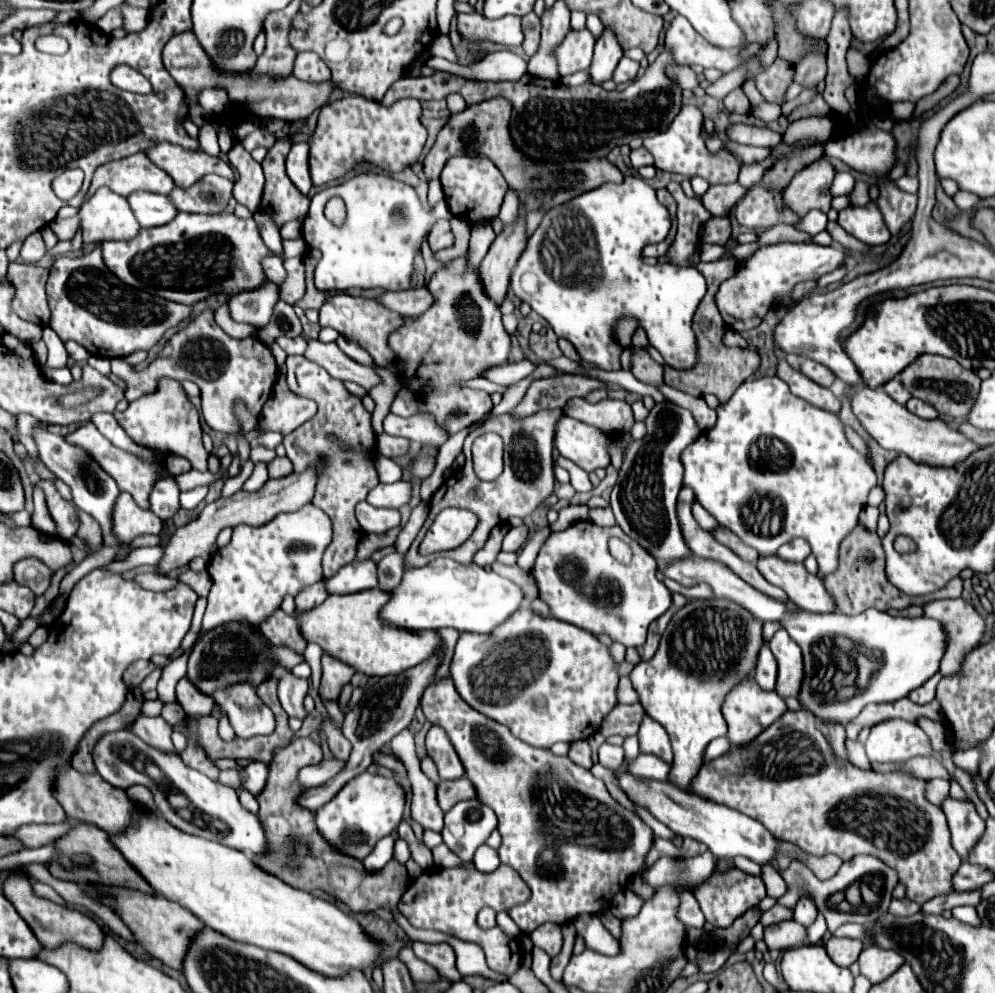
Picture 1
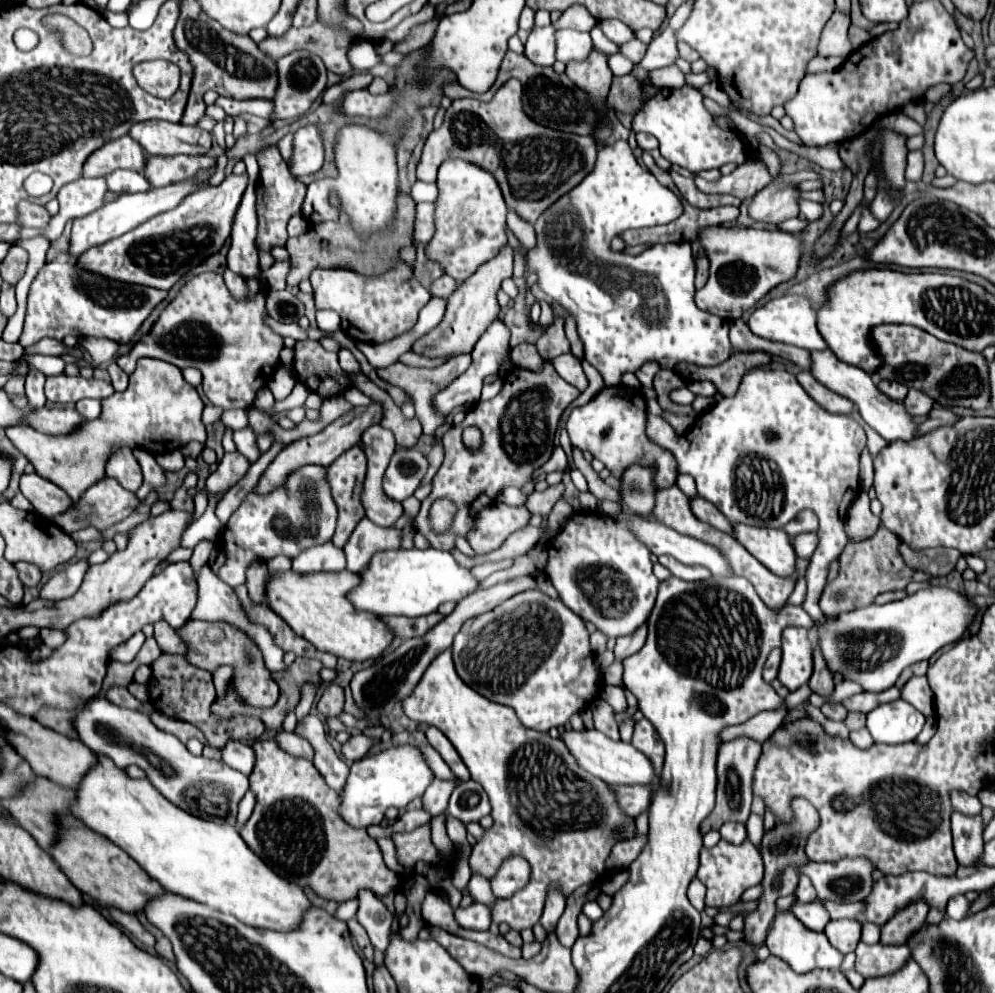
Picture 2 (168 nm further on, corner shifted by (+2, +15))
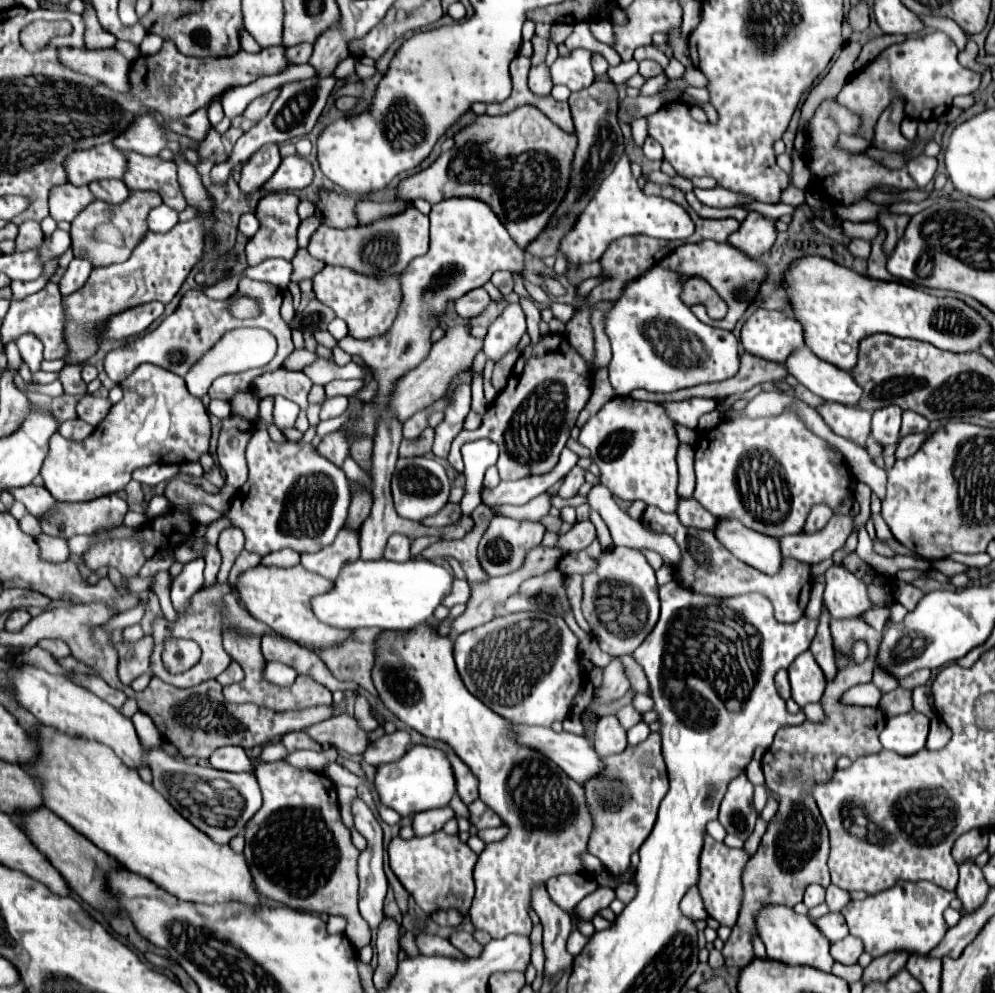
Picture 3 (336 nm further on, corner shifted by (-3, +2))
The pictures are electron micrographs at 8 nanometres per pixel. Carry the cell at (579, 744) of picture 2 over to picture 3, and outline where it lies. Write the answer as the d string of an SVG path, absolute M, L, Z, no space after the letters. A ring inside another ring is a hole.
M514 726L514 730L516 730L518 740L524 742L524 746L530 746L530 748L542 752L544 756L552 758L572 780L576 780L580 784L604 774L604 770L606 770L604 760L596 754L592 742L586 740L584 736L576 736L576 734L568 734L568 732L554 732L552 728L540 728L540 726Z

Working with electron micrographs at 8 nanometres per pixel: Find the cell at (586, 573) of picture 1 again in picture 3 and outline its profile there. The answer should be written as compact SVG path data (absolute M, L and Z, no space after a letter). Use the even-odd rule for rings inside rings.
M616 546L596 558L596 568L582 580L582 614L600 648L610 656L632 654L654 630L660 614L658 584L642 552Z

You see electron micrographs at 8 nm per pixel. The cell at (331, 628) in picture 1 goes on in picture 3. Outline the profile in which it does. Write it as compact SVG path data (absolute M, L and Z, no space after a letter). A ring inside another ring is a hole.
M300 564L294 568L276 568L276 566L256 566L252 570L246 570L236 584L236 592L240 594L246 610L266 626L270 626L276 634L298 642L306 648L324 650L326 646L340 646L340 642L346 642L354 632L352 630L340 630L332 628L316 618L312 614L310 600L314 594L326 594L332 588L332 582L328 578L322 578L318 574L312 574L304 570Z

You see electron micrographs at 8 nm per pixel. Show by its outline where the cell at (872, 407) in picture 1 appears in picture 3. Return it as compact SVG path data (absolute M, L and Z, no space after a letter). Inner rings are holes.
M808 348L796 350L792 358L786 360L786 368L788 374L792 374L800 384L804 384L826 402L838 402L856 408L862 398L864 390L860 390L850 372L820 360Z

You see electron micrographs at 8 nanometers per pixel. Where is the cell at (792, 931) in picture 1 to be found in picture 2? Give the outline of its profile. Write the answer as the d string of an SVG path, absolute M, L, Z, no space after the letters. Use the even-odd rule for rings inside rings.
M819 901L795 903L793 905L793 913L805 927L809 927L813 931L823 931L825 925L831 921L827 909L823 905L819 905Z

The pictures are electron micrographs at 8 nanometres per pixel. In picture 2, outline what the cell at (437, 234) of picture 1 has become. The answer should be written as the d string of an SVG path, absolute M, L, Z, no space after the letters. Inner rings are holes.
M417 203L415 207L415 225L413 225L413 243L429 243L433 237L433 203Z

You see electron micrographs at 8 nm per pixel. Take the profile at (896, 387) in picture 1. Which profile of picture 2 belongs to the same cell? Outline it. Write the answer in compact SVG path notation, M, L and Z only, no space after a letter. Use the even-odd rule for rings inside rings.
M879 381L877 389L893 401L903 401L903 397L907 395L907 387L901 383L895 383L895 381Z

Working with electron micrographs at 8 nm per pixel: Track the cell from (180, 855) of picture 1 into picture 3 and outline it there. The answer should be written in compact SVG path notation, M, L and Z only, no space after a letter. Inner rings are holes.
M44 726L40 732L40 760L34 764L34 768L30 768L30 772L44 782L44 806L68 822L74 830L84 834L108 856L116 858L122 866L126 866L126 870L150 878L156 886L168 894L172 892L172 896L180 900L200 904L240 902L250 908L266 906L256 892L244 854L234 852L228 844L212 842L208 836L204 836L204 832L196 830L196 826L184 820L162 794L156 794L152 784L142 782L136 770L124 766L124 762L120 762L120 758L116 758L108 746L96 744L94 740L74 738L48 726Z

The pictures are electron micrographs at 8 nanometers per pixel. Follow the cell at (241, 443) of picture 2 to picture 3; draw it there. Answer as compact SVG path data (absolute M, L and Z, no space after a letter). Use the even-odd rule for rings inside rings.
M274 398L260 400L260 420L246 446L250 476L248 482L236 492L230 508L218 512L206 504L190 504L186 506L186 512L196 524L204 524L204 520L228 518L232 526L244 532L244 548L260 556L284 548L292 548L298 554L316 552L334 542L336 532L340 532L348 516L348 480L344 472L322 458L312 444L274 444L268 436L268 426L272 424L272 406Z

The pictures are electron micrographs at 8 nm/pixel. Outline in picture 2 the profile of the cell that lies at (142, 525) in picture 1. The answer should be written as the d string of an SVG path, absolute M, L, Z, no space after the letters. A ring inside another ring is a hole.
M111 477L101 479L99 483L91 485L69 511L55 517L59 527L65 527L65 531L83 529L85 525L93 525L95 529L107 529L113 523L125 519L131 511L139 507L139 499L135 493L127 493L117 481L111 481Z

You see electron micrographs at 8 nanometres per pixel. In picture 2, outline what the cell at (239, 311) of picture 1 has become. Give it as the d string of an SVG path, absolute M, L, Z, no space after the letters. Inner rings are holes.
M269 145L265 149L261 149L257 153L257 161L261 167L261 175L255 187L255 195L257 195L257 219L259 219L259 233L255 239L257 251L259 251L259 263L261 263L261 271L269 269L273 265L273 257L269 257L271 247L275 245L285 245L287 241L287 221L291 215L301 211L301 203L305 197L305 185L301 181L297 181L295 177L291 177L287 163L283 161L283 157L279 155L275 145Z

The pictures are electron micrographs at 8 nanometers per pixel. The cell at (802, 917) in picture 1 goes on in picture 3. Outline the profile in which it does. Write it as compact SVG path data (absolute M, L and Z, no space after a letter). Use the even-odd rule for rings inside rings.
M810 884L806 888L806 894L804 894L804 904L808 908L814 908L814 906L818 906L822 902L824 902L824 888L820 884Z

